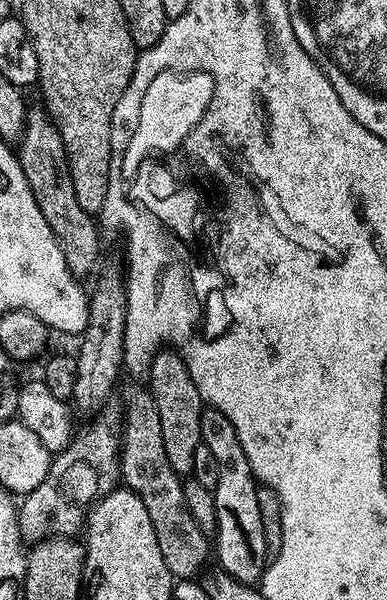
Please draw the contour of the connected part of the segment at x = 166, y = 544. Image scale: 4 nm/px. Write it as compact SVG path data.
M143 386L141 387L142 388L136 387L133 389L132 392L129 393L128 411L126 407L126 414L123 416L123 419L122 419L122 442L120 444L120 478L122 480L123 486L127 488L127 490L133 491L133 493L138 495L140 497L140 500L142 501L142 505L146 505L146 513L149 514L150 523L154 527L155 537L158 539L158 547L162 552L163 561L166 562L166 567L170 569L173 575L173 578L176 578L177 580L180 580L180 581L190 581L198 577L196 575L201 571L207 559L210 559L212 545L211 545L209 536L207 535L207 532L204 532L201 529L201 527L197 525L197 522L194 521L194 517L189 511L189 507L186 505L184 485L183 485L183 480L181 479L181 476L177 474L175 469L173 469L173 466L170 465L170 461L167 460L166 447L163 444L163 440L162 440L161 417L159 417L158 415L157 405L153 401L151 390L145 389Z

